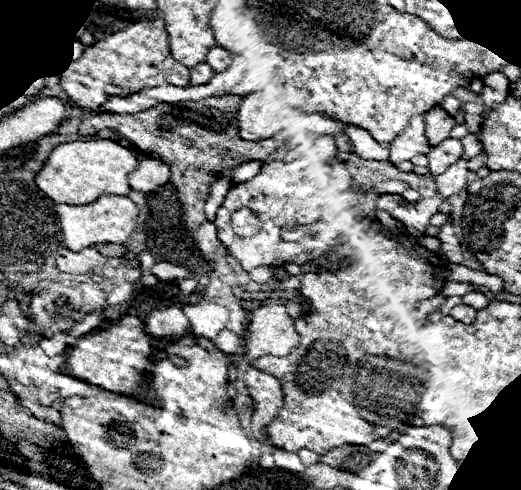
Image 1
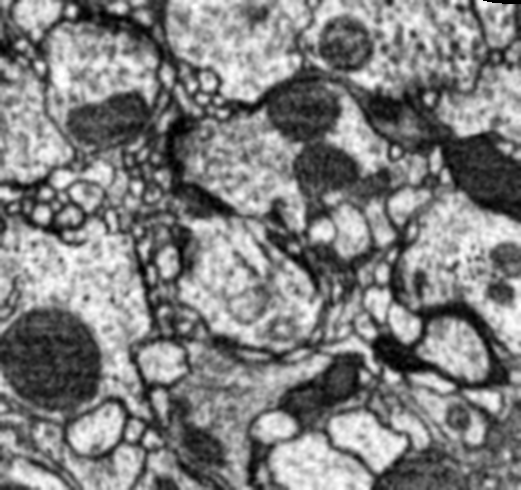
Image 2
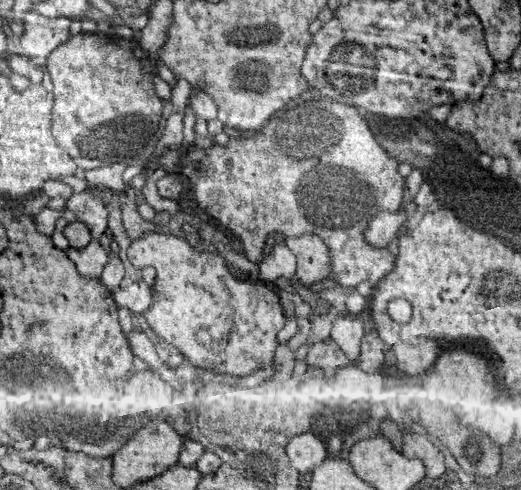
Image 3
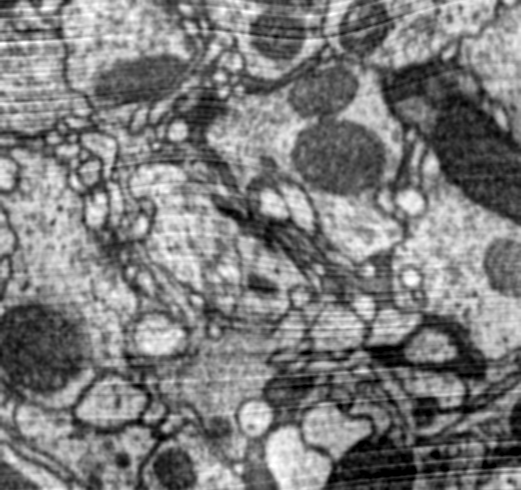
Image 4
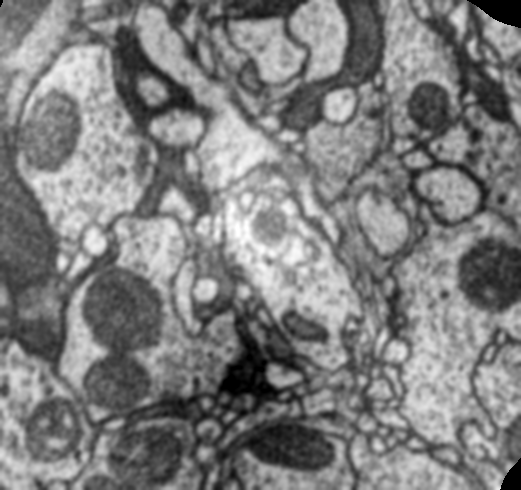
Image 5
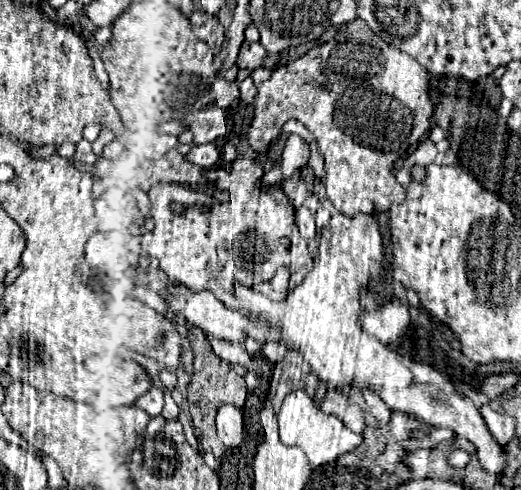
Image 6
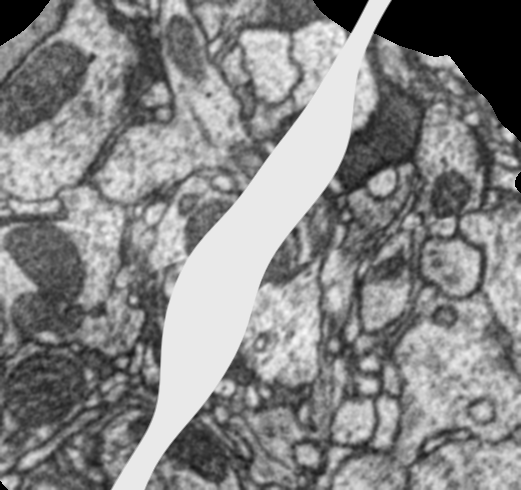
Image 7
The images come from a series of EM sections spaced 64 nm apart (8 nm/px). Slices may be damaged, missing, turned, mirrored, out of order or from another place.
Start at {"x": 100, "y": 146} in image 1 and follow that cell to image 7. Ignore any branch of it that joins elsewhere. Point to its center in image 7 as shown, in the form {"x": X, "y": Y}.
{"x": 321, "y": 51}

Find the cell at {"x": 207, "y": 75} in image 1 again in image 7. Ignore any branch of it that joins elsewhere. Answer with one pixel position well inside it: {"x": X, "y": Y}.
{"x": 411, "y": 221}

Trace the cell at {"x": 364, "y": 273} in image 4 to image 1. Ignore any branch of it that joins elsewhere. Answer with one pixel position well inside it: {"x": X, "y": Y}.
{"x": 225, "y": 340}

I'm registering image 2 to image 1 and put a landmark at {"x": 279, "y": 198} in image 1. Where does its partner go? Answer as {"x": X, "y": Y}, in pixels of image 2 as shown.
{"x": 238, "y": 306}

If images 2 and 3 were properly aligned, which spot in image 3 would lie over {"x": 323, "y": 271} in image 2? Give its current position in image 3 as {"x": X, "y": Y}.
{"x": 283, "y": 296}

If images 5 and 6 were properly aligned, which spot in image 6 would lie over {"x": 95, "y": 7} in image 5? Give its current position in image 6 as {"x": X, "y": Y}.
{"x": 518, "y": 397}

